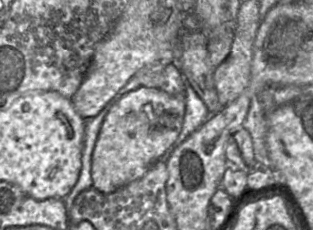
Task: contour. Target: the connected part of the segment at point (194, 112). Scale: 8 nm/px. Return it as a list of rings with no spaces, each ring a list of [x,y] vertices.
[[[185,81],[185,114],[182,129],[176,141],[165,151],[160,160],[166,164],[172,152],[195,132],[210,115],[211,113],[205,103]]]

